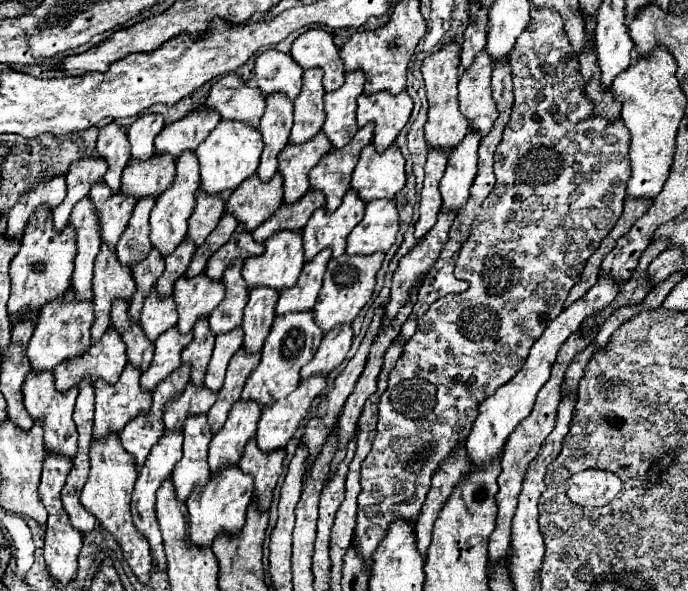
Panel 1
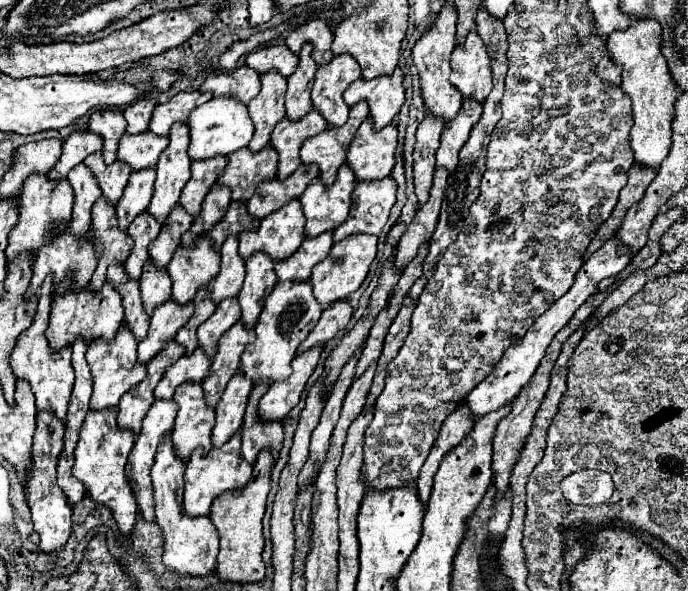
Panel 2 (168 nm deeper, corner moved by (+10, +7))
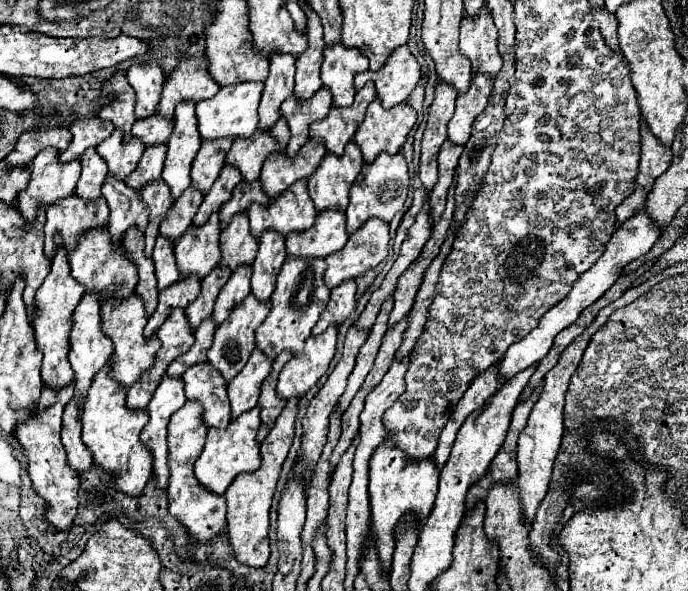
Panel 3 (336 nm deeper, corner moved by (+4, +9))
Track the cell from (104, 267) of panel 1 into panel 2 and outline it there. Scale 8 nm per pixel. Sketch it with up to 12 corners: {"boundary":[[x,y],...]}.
{"boundary":[[100,197],[92,231],[102,257],[90,281],[98,291],[108,265],[130,255],[132,239],[118,227],[116,209]]}

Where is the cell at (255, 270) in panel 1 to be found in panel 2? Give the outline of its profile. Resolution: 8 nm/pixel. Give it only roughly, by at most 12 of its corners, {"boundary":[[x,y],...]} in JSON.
{"boundary":[[298,199],[240,233],[240,255],[290,257],[304,241]]}

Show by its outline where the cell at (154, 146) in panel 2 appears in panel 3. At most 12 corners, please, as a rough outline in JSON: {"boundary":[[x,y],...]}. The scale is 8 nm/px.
{"boundary":[[162,115],[136,121],[132,137],[166,145],[174,123]]}

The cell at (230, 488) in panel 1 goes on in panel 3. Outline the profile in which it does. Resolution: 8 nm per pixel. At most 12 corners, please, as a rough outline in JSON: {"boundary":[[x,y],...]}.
{"boundary":[[260,407],[208,429],[194,475],[224,495],[260,467]]}

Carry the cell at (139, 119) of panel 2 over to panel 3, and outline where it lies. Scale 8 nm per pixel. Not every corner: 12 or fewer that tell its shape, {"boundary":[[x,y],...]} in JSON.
{"boundary":[[156,61],[132,65],[136,117],[154,115],[166,81]]}

